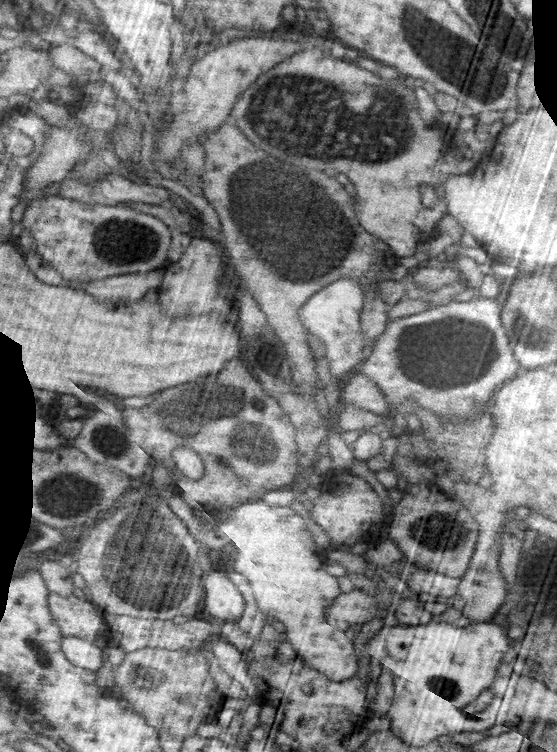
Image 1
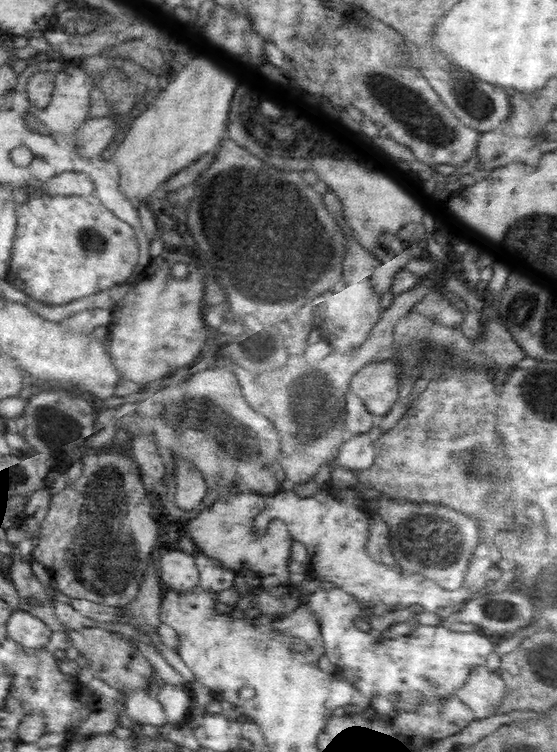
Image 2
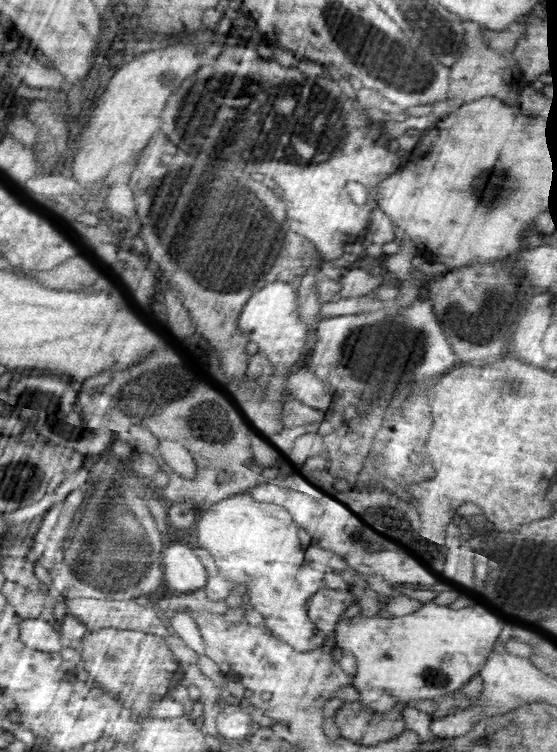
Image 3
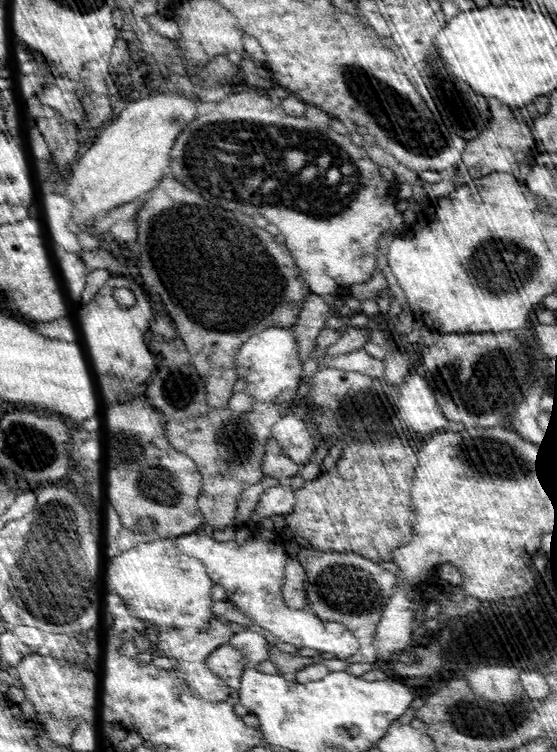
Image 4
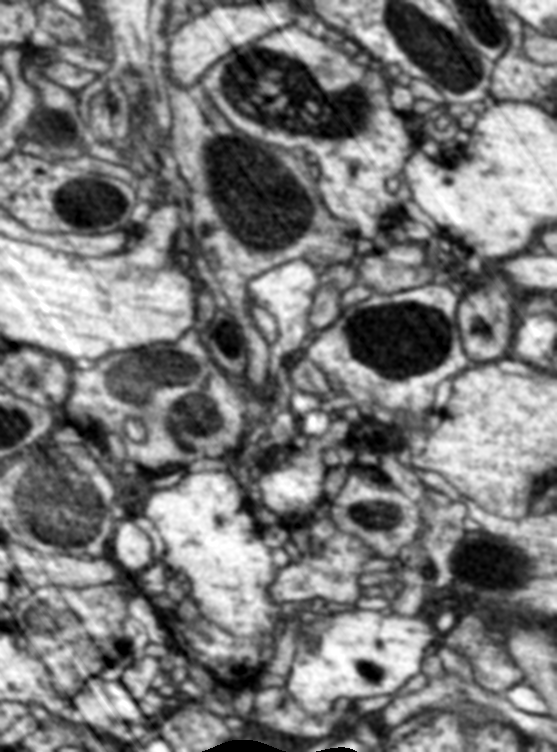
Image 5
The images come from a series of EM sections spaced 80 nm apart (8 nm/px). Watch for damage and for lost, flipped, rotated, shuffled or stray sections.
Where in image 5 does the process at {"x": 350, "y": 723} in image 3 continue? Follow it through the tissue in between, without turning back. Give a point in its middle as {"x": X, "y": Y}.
{"x": 275, "y": 709}

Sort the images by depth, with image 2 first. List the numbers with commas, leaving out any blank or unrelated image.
2, 4, 3, 1, 5

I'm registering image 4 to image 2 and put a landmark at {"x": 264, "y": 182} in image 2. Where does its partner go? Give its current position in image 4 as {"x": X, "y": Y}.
{"x": 215, "y": 219}

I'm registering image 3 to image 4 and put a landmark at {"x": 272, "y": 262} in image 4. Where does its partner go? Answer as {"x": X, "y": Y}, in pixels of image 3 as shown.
{"x": 270, "y": 216}

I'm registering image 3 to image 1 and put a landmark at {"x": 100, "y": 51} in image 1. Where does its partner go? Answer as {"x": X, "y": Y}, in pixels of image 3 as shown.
{"x": 20, "y": 67}

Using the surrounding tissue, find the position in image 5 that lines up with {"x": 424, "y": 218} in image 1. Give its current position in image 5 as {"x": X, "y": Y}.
{"x": 389, "y": 202}

